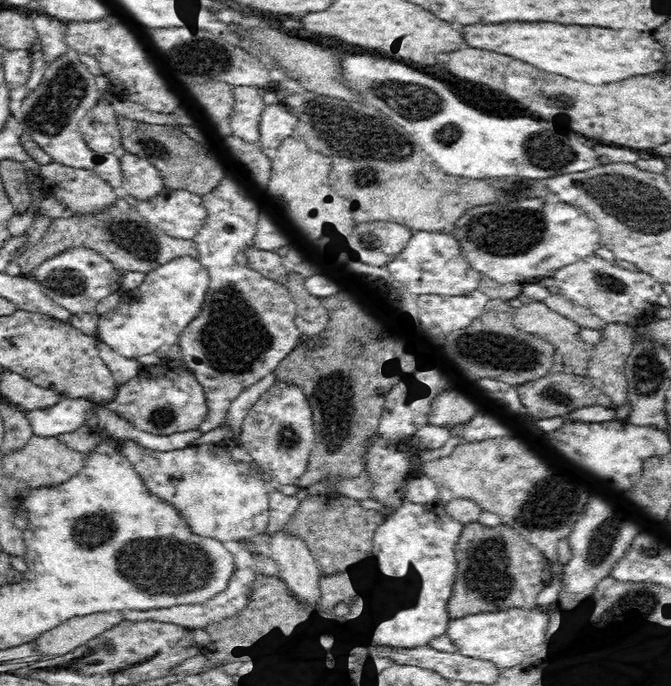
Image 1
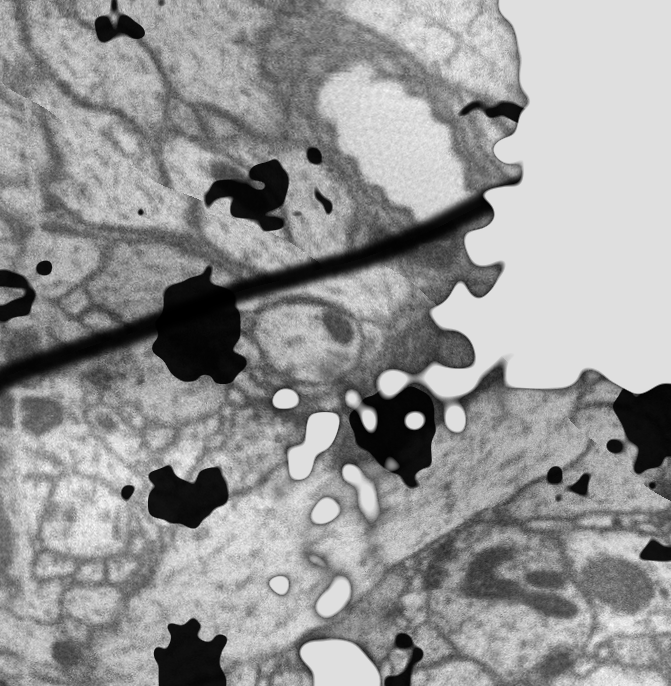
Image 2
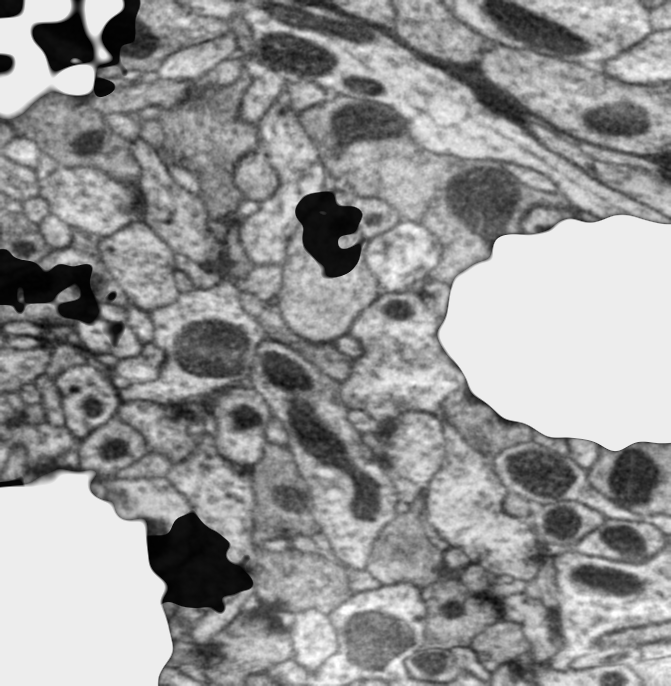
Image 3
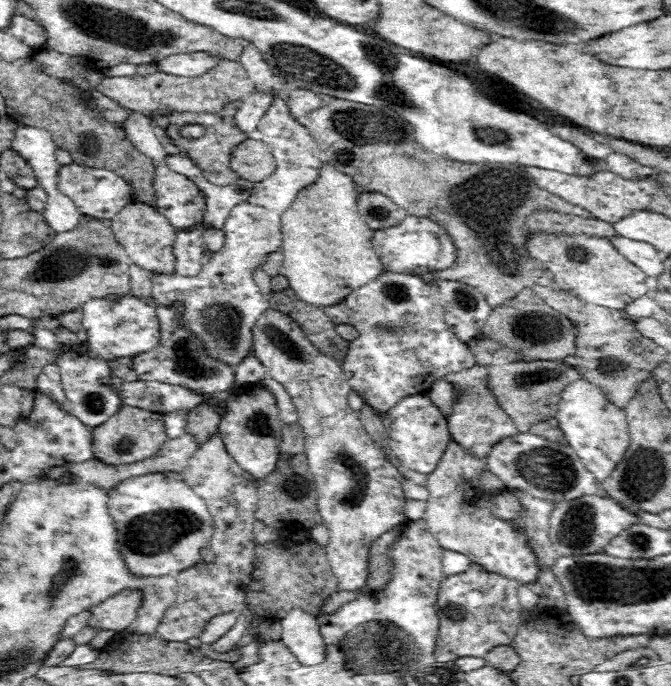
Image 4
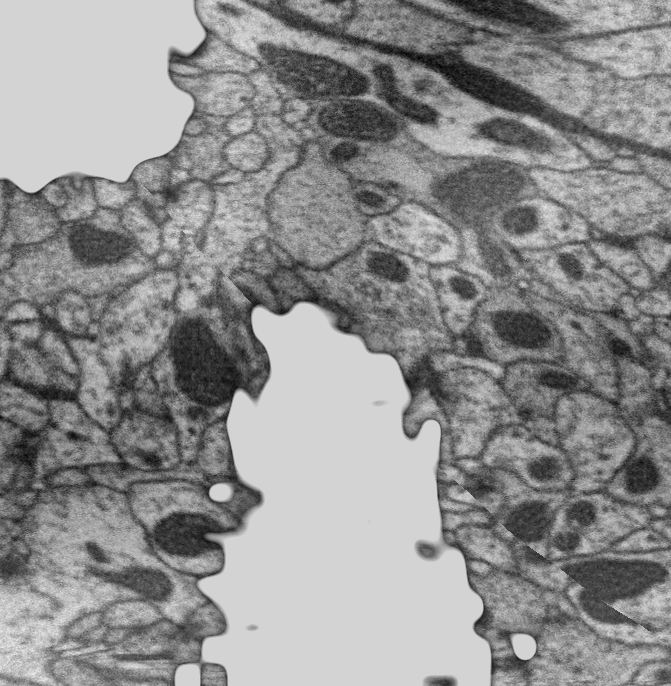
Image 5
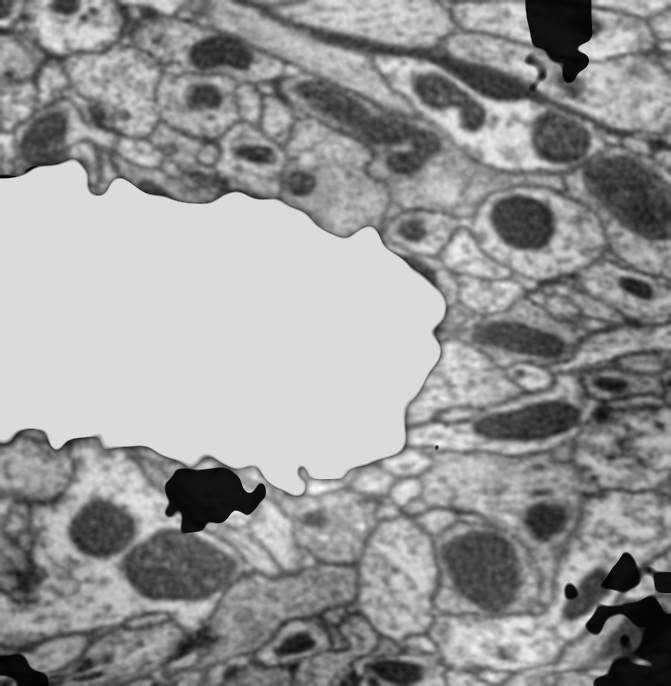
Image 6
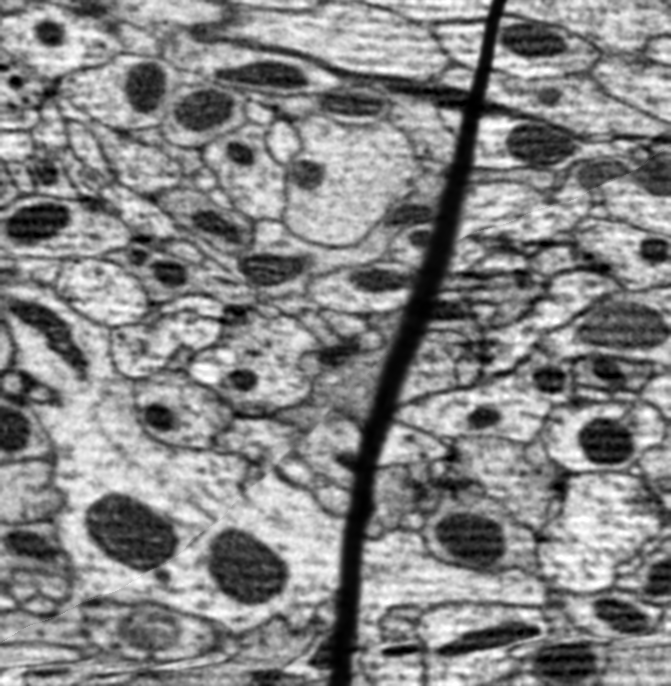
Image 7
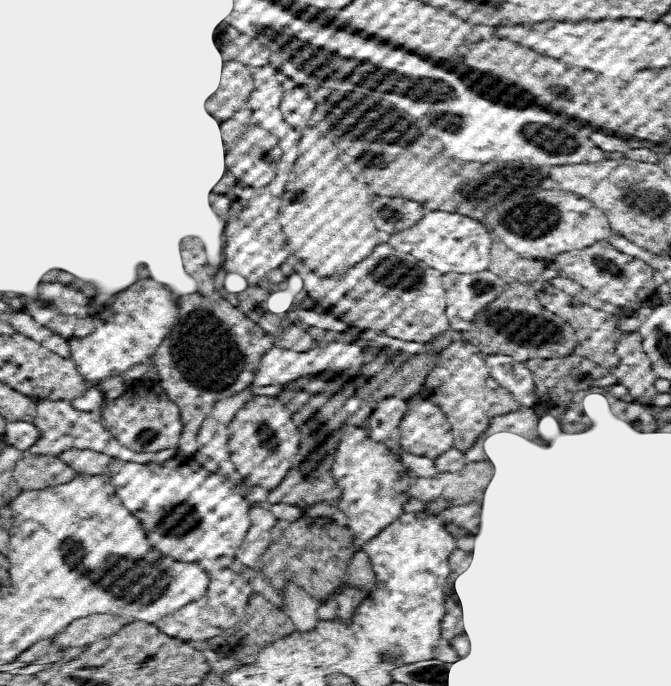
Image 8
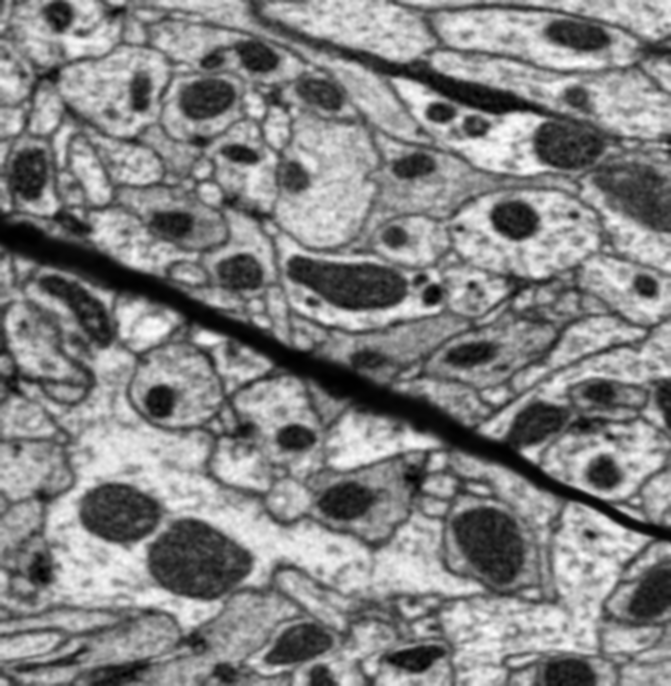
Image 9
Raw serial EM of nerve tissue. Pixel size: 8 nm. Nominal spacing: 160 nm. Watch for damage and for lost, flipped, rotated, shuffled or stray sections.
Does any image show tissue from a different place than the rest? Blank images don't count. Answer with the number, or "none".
2

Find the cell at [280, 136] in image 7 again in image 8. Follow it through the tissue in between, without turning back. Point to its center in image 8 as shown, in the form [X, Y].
[298, 109]

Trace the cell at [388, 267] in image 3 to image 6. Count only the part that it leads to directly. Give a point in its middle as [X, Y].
[464, 256]

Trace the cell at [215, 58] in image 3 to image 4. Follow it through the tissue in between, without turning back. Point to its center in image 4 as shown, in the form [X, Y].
[193, 65]

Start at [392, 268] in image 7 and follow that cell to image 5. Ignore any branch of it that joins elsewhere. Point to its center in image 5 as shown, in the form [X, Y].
[398, 310]

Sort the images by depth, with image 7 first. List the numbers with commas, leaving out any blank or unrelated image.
7, 9, 6, 1, 8, 5, 4, 3

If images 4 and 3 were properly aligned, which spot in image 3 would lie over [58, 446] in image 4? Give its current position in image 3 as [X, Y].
[55, 441]

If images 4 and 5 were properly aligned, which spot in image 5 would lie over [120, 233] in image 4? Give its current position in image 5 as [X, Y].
[134, 226]

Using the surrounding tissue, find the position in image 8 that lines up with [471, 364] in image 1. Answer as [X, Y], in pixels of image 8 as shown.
[494, 341]

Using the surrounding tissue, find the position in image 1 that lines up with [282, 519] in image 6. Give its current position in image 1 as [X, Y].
[299, 519]

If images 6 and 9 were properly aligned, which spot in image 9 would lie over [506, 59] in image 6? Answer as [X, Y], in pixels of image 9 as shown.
[504, 77]

